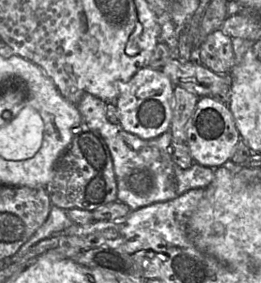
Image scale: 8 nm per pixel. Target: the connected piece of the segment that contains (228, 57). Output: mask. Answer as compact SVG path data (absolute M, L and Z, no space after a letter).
M220 29L210 33L198 49L197 61L215 73L230 73L236 64L232 38Z

